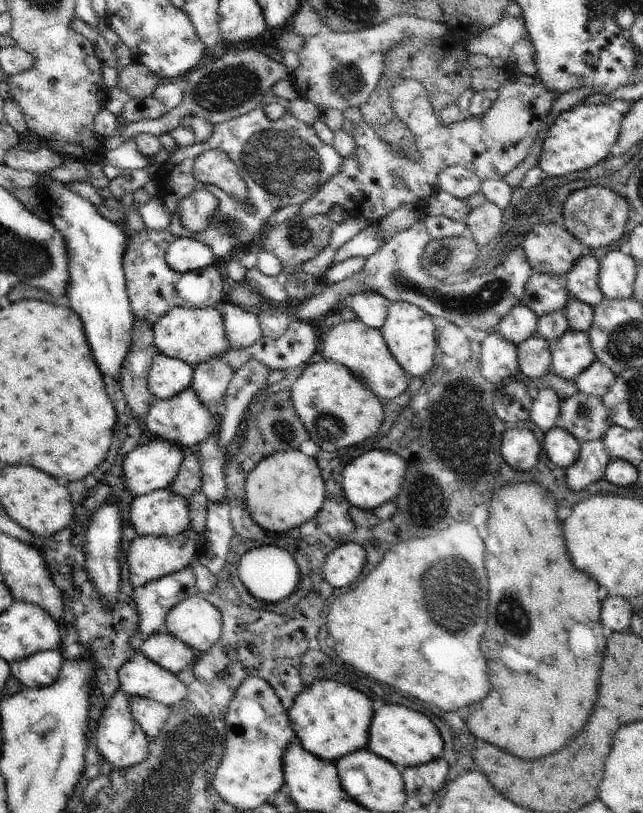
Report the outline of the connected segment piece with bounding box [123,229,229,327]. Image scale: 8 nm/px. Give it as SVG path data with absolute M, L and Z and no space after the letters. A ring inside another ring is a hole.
M144 229L131 234L124 251L123 269L132 314L138 321L152 325L171 308L207 309L219 307L227 298L226 287L220 270L214 264L192 272L179 273L167 266L165 256L171 242L176 240L168 229Z

